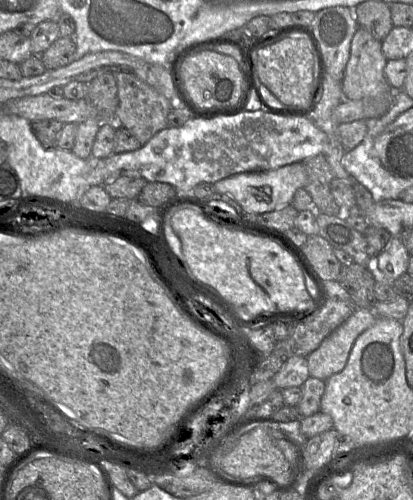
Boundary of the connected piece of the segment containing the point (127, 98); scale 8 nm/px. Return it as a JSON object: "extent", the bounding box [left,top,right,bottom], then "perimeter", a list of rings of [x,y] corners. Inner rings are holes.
{"extent":[114,71,172,144],"perimeter":[[[115,71],[117,82],[118,106],[114,114],[114,122],[130,131],[141,144],[145,144],[152,136],[168,126],[168,114],[172,103],[152,86],[148,85],[132,72]]]}

